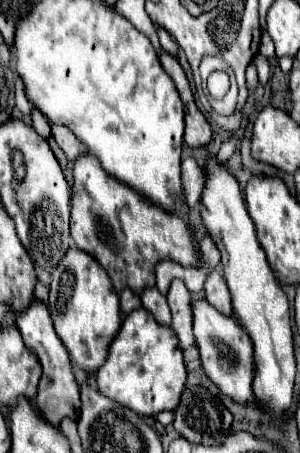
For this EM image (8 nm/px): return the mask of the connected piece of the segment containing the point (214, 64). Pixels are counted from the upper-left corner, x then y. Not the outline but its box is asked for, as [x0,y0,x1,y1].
[200,56,226,86]

